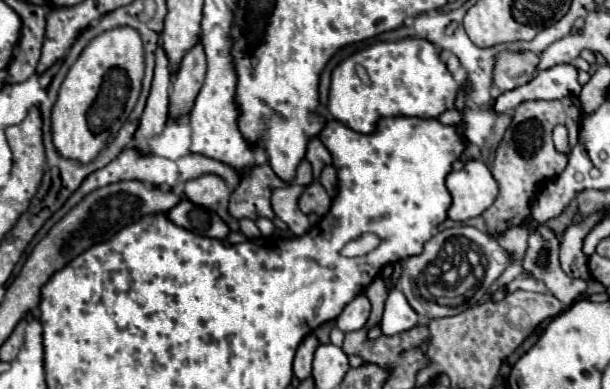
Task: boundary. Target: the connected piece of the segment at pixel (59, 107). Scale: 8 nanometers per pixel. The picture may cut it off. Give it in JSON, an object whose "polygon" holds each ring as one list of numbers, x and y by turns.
{"polygon":[[135,29,105,31,83,49,69,69,51,113,53,145,61,157,87,165,117,137,139,99,143,69,143,45]]}

